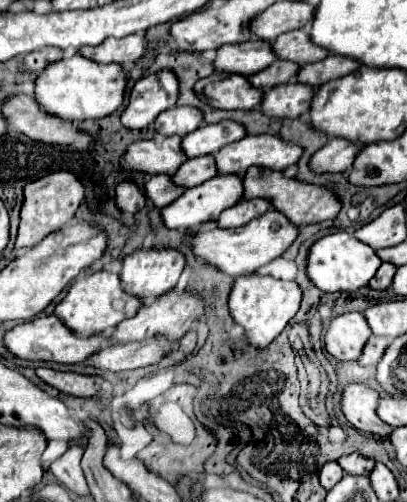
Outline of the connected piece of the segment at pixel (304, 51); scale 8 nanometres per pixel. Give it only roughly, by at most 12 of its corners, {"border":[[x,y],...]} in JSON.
{"border":[[291,30],[273,42],[273,54],[299,66],[329,52],[311,44],[305,30]]}

